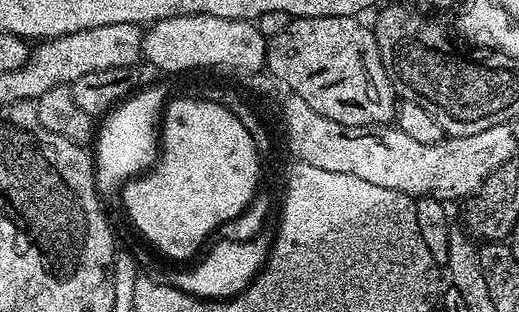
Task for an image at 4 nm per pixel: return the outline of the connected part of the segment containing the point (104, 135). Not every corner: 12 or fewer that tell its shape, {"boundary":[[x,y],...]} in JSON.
{"boundary":[[141,87],[95,133],[102,198],[157,164],[163,90]]}

